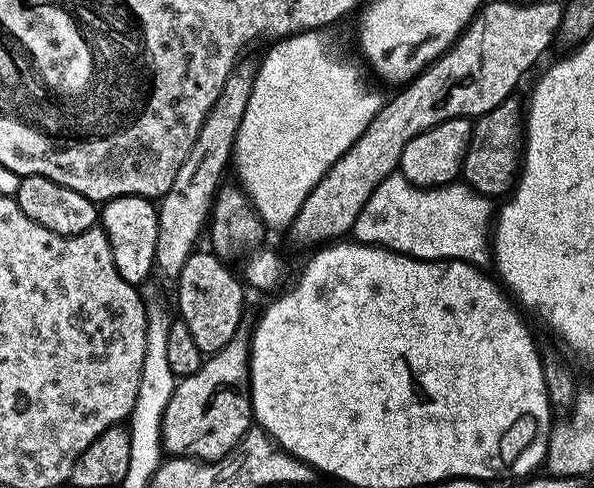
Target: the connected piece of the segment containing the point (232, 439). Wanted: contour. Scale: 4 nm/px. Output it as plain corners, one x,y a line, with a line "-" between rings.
239,331
228,348
211,355
203,363
200,372
179,381
162,424
163,449
167,455
196,459
198,462
219,462
227,458
247,432
253,429
249,354
251,341
247,331

